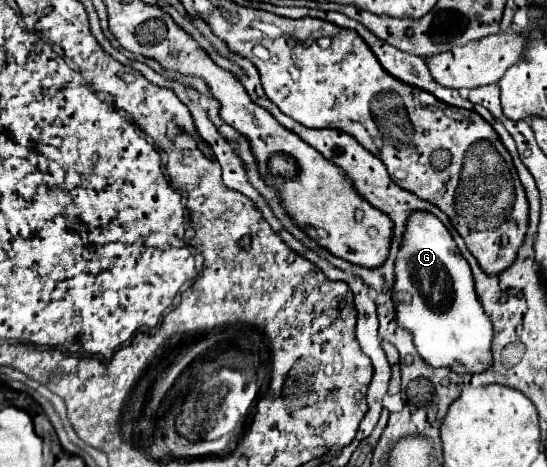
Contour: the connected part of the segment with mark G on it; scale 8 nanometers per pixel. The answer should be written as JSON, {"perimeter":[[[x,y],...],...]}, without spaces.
{"perimeter":[[[415,212],[409,216],[403,246],[397,256],[393,298],[399,326],[411,330],[419,356],[431,368],[479,374],[493,364],[493,322],[477,298],[469,262],[461,256],[443,222],[429,212]]]}

